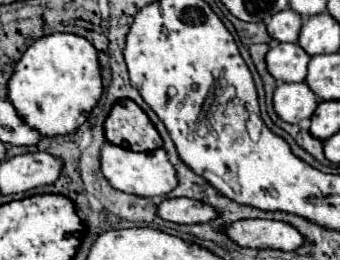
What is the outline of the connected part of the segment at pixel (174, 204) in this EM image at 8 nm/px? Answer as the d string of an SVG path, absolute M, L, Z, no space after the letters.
M165 199L157 207L157 217L171 223L205 223L217 217L213 207L193 199Z

